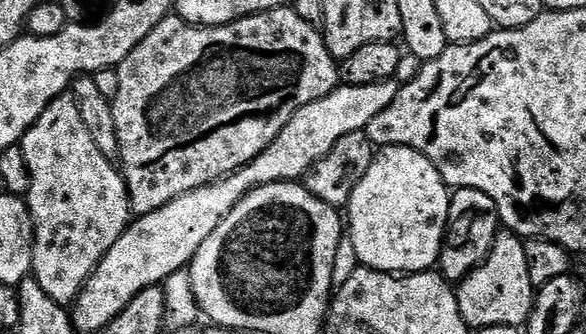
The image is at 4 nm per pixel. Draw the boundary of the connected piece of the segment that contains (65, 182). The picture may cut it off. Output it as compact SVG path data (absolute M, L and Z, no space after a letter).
M73 96L57 97L36 119L36 123L22 136L24 160L30 172L30 190L24 198L34 224L34 250L32 251L32 280L44 287L44 295L63 307L73 306L86 281L96 267L108 255L112 243L120 239L132 220L130 192L126 190L126 178L119 166L96 147L95 141L80 119L80 107Z

